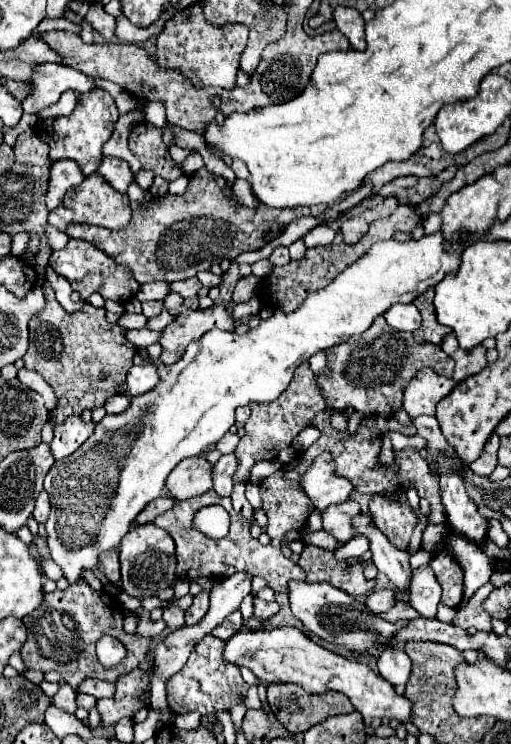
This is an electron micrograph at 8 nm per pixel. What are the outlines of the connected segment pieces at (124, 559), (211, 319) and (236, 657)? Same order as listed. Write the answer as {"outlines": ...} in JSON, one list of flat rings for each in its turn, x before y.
{"outlines":[[[141,524,129,530,119,544,119,562,121,562,121,586,129,596,155,596,157,590,169,586,169,580,175,578,175,544,173,538,155,524]],[[211,306,207,310,183,310,173,318,171,324,159,336,159,344,163,346,161,360,165,364,173,364,181,358,187,344,191,340,199,340,205,332,213,328,233,330,231,314,223,306]],[[273,628,273,630,247,630,237,632,225,642,223,660,235,666,247,666,261,682,295,682,311,694,323,694,329,690,345,694,353,706,361,712,367,726,375,720,411,720,411,704,407,698,395,694,393,686,383,680,383,676,369,670,367,664,357,660,347,660,333,654,319,644,311,642,297,628]]]}

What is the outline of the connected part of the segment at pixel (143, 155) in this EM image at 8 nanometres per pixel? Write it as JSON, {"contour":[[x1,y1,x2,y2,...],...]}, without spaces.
{"contour":[[139,122,129,134,129,150,137,156,143,168,149,168,155,172,155,176,161,176,167,182,171,182,179,178,183,170,181,164,173,162,173,158,169,156,169,150,163,144,161,134,161,128,149,122]]}

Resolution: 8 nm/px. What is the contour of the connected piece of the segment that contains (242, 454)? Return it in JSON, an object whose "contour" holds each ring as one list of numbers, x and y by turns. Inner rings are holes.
{"contour":[[301,364,301,368,297,368,295,376,293,376,293,384,289,384,289,388,273,402,269,404,257,404,251,402,251,418,247,420,245,434,241,436,235,454,239,456,239,468,233,476,233,480,245,480,249,476,249,470,259,462,259,460,273,460,279,450,291,446,291,440,305,428,311,424,311,418,317,412,323,412,325,406,325,398,321,396,321,390,315,384,315,374,309,370,309,364]]}

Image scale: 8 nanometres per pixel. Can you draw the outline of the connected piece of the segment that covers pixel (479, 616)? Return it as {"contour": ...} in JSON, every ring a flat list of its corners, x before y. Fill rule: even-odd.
{"contour":[[487,582,485,586,481,586,467,602,465,608,457,608,457,614,455,618,451,620,453,626,461,626,461,628,469,628,469,626,475,626,479,632,493,632,491,628,491,616,483,610,483,600,487,598,487,594,493,590,491,582]]}

